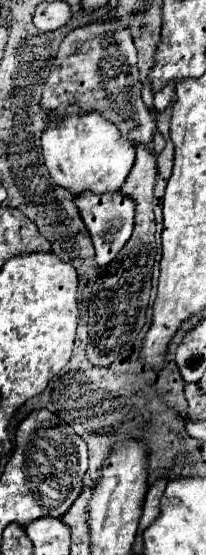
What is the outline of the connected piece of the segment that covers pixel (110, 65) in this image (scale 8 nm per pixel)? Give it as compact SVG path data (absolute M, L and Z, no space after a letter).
M108 18L104 22L94 22L90 26L76 28L64 38L58 56L52 64L50 76L44 84L44 96L40 106L46 108L48 114L52 114L56 112L56 106L76 98L78 94L78 106L82 112L100 110L120 128L120 132L124 132L124 136L132 140L134 146L142 142L152 148L156 120L144 106L140 90L142 84L136 68L136 46L130 36L130 30L122 28L118 20Z

